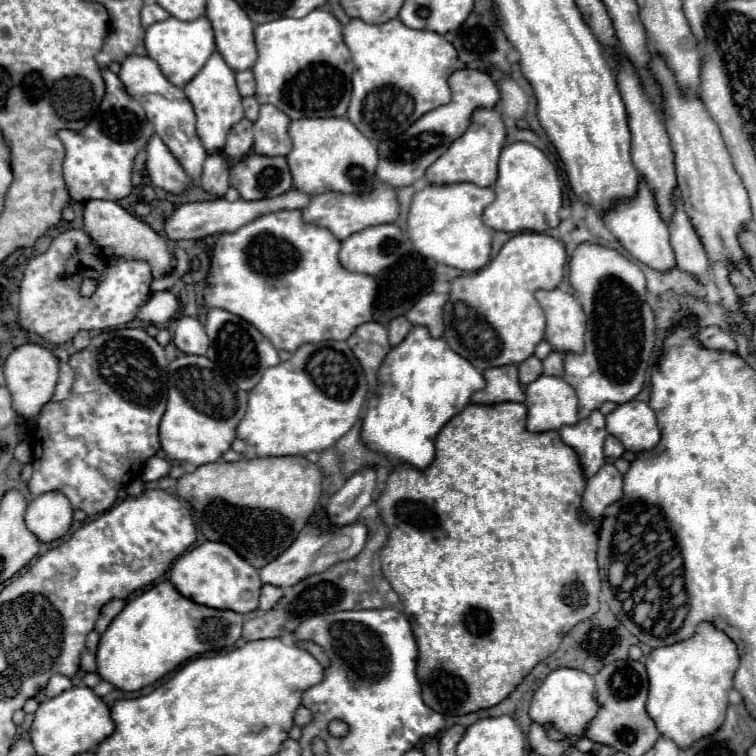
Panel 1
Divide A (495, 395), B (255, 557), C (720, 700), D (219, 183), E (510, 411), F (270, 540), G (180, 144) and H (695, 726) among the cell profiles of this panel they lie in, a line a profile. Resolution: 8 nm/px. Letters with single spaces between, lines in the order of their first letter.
A
B F
C H
D
E
G

